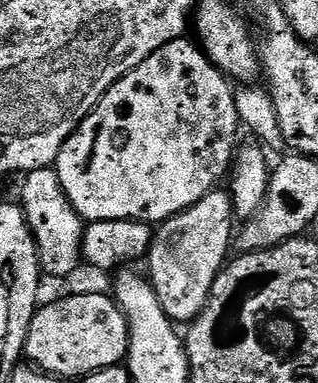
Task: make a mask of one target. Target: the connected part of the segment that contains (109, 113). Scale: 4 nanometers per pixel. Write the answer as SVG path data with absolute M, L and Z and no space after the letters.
M186 40L168 42L163 48L159 48L139 68L135 68L127 76L123 76L112 88L99 100L99 104L83 120L83 124L77 126L77 130L63 144L63 148L57 154L55 169L59 176L59 184L63 192L69 197L69 203L77 209L86 223L106 222L107 220L131 220L132 222L148 222L150 224L160 224L169 218L174 218L176 214L182 214L187 208L199 204L203 196L207 196L212 190L218 189L222 185L221 181L226 181L231 167L235 161L235 151L238 149L237 130L242 129L241 117L237 111L237 100L234 87L230 79L222 74L214 66L213 61L205 54L200 45L193 46Z

